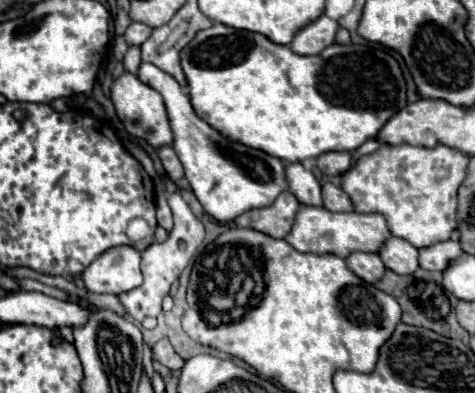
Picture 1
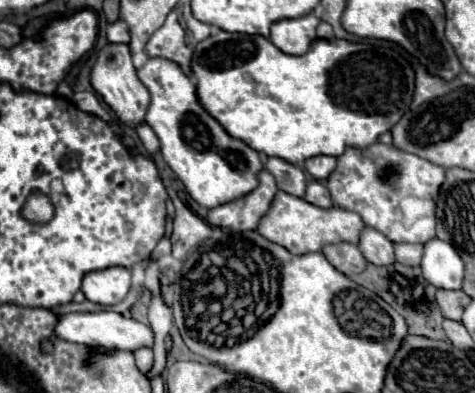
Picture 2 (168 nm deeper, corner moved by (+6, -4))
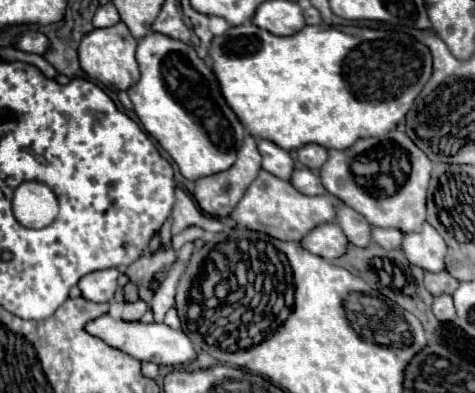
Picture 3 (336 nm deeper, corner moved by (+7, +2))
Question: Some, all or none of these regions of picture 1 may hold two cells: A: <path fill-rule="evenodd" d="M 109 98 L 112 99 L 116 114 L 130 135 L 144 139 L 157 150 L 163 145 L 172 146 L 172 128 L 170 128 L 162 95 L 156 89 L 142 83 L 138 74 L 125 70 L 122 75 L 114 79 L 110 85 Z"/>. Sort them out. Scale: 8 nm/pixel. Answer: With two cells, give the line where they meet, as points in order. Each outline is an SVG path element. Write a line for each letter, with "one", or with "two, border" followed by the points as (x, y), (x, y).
A: one

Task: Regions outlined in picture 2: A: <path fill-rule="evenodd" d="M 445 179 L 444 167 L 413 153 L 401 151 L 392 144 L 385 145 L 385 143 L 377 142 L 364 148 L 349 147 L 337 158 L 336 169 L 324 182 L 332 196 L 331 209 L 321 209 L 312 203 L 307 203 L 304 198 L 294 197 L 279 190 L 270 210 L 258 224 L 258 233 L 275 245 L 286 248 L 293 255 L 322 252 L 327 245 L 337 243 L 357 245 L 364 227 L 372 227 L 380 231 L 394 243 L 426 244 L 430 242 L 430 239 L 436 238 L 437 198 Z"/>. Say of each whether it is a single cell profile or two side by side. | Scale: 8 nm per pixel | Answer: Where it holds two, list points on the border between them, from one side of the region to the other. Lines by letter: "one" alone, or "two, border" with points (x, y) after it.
A: two, border (333, 206), (353, 210), (367, 226)

